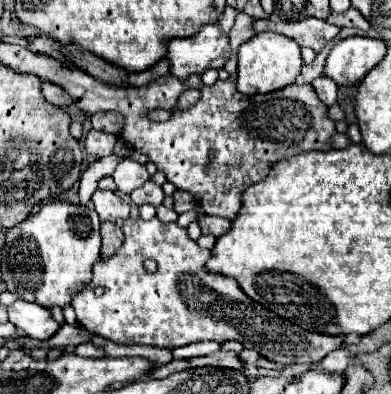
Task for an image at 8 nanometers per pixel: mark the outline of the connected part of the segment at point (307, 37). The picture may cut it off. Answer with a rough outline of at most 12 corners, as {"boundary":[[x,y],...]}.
{"boundary":[[268,17],[252,29],[282,33],[316,53],[340,33],[340,27],[314,17],[286,23]]}

